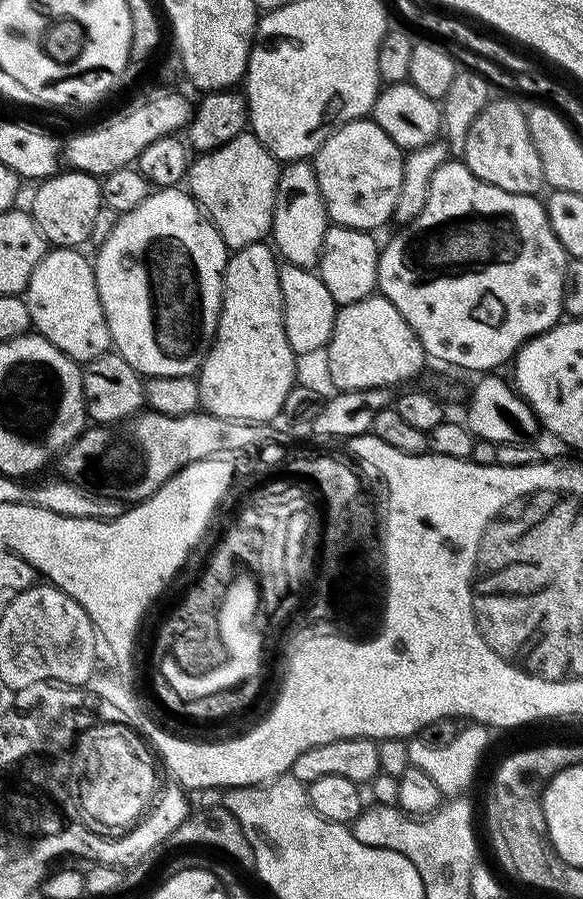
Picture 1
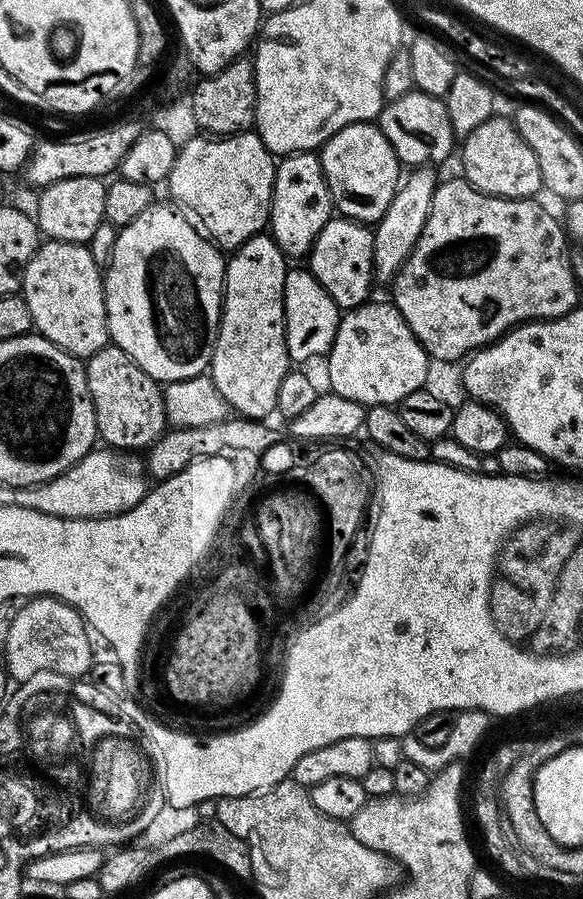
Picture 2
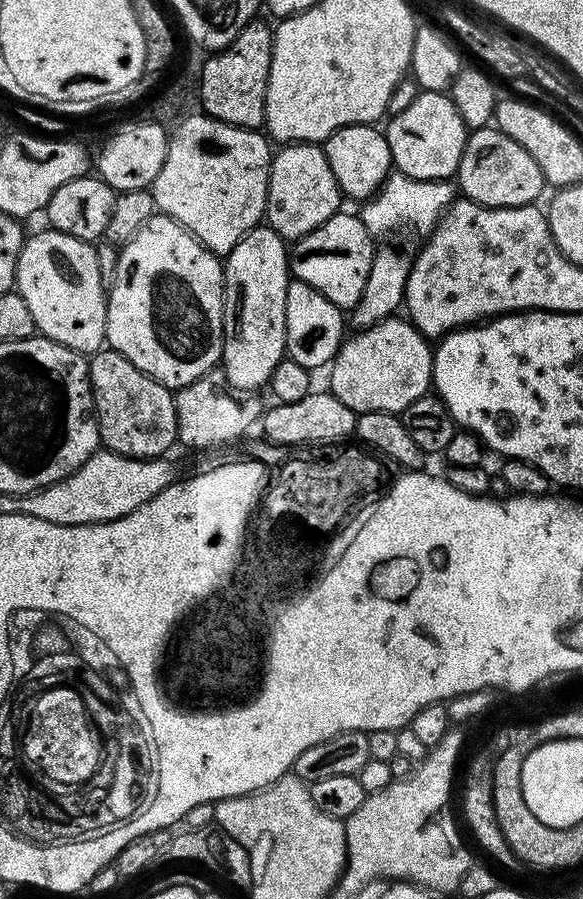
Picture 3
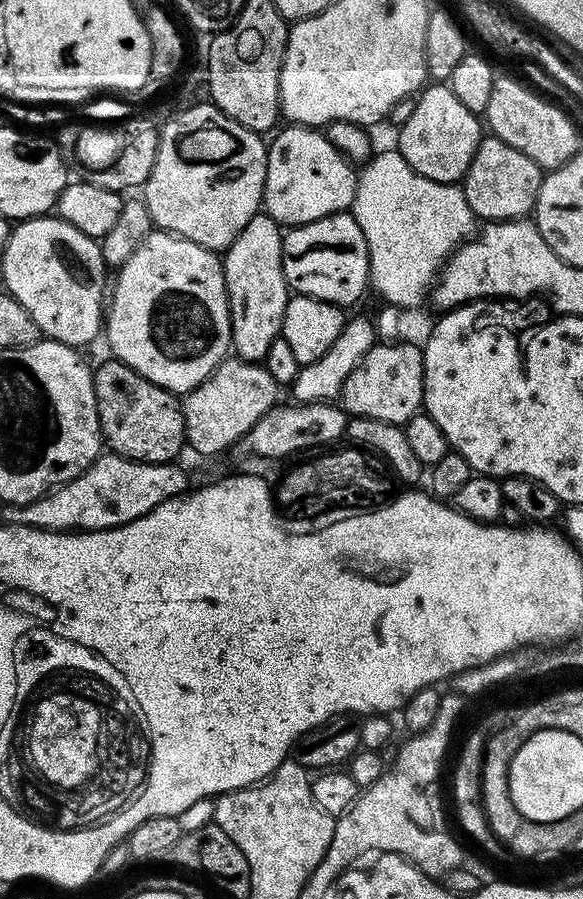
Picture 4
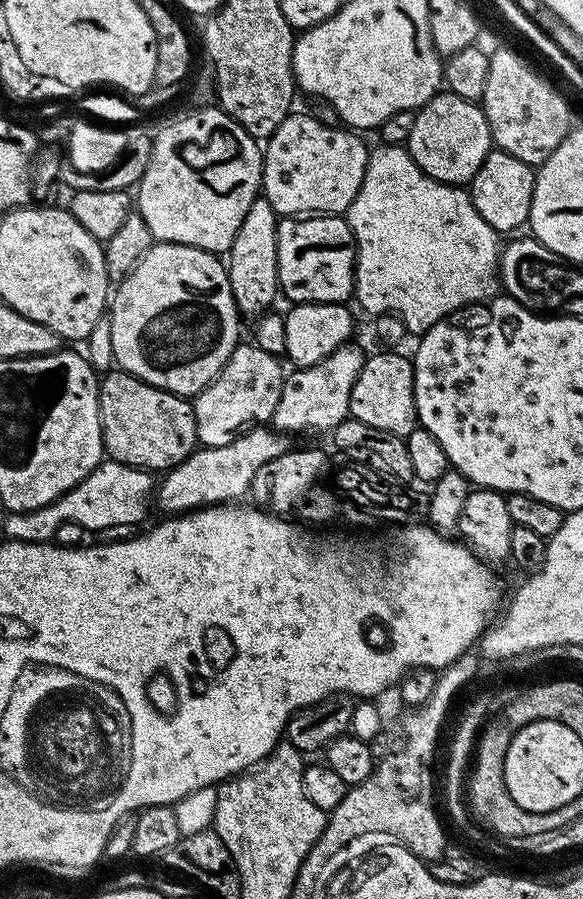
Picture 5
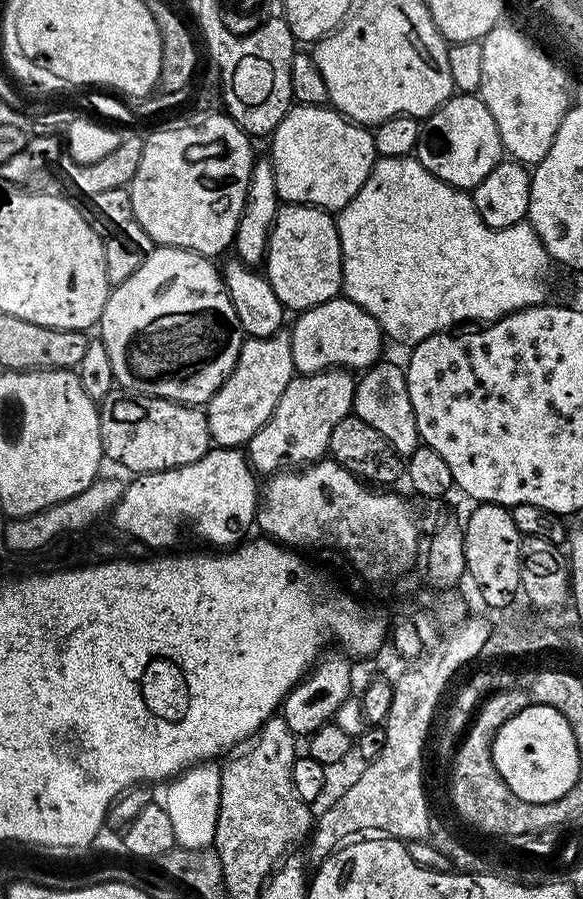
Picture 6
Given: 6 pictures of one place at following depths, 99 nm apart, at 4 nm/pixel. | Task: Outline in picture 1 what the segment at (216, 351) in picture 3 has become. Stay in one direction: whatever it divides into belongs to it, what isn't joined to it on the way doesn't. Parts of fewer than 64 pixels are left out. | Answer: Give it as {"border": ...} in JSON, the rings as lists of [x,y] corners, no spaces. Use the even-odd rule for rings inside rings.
{"border":[[[180,186],[155,189],[142,206],[119,213],[114,230],[96,254],[98,298],[106,314],[115,351],[144,378],[193,375],[203,364],[204,355],[216,338],[216,323],[224,300],[224,268],[230,249],[192,193]]]}

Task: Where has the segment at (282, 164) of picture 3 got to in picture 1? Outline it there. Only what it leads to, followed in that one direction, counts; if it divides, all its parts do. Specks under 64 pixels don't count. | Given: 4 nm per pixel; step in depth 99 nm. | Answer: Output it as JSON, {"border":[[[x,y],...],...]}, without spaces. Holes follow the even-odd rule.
{"border":[[[293,160],[285,163],[281,167],[278,178],[270,233],[271,243],[279,259],[294,266],[315,269],[320,263],[322,246],[329,227],[328,211],[324,205],[322,190],[318,190],[315,167],[308,160]]]}

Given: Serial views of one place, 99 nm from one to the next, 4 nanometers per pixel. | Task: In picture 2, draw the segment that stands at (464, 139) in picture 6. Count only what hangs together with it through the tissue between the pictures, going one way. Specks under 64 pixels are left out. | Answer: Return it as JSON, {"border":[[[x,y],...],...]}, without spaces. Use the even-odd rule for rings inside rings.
{"border":[[[419,90],[402,94],[402,98],[389,100],[380,110],[378,127],[394,146],[394,154],[404,166],[440,166],[452,152],[454,135],[450,116],[443,99]]]}

